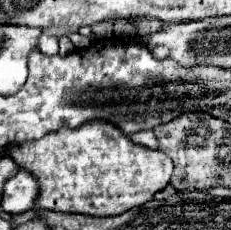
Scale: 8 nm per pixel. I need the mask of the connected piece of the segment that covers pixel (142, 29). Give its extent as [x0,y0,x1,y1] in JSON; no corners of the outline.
[136,18,162,34]

